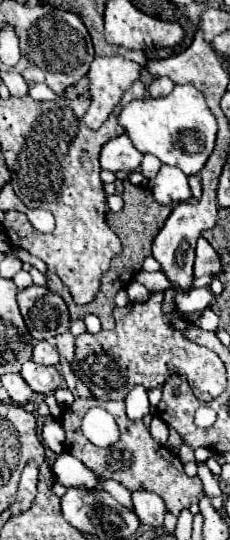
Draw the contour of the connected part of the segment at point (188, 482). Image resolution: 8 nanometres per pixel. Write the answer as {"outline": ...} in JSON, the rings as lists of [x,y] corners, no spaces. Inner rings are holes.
{"outline":[[[76,397],[76,401],[62,415],[62,427],[66,431],[64,449],[70,455],[74,455],[76,459],[80,459],[98,477],[116,479],[118,483],[122,483],[130,491],[142,489],[142,487],[148,489],[148,491],[154,491],[164,499],[166,509],[174,515],[178,515],[182,509],[190,507],[192,503],[198,503],[198,497],[202,495],[200,477],[188,477],[182,469],[180,459],[172,451],[168,451],[164,445],[158,445],[156,441],[152,441],[152,437],[150,437],[150,433],[148,433],[148,429],[144,427],[142,421],[130,421],[126,417],[126,411],[124,411],[124,401],[104,401],[104,399],[94,399],[94,397],[88,397],[88,399],[86,397]],[[90,407],[102,407],[108,413],[114,415],[114,419],[118,423],[118,429],[120,429],[120,439],[112,447],[96,447],[82,435],[80,421],[82,421],[84,413]]]}

